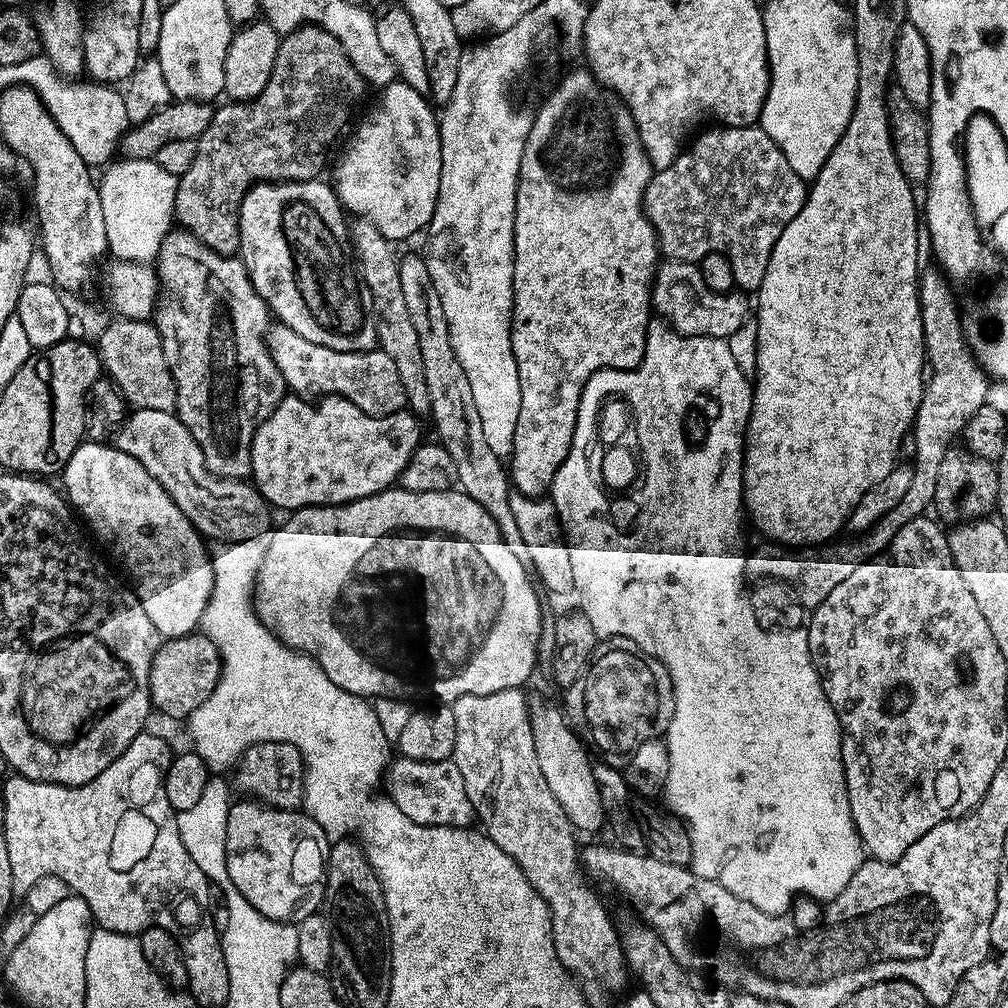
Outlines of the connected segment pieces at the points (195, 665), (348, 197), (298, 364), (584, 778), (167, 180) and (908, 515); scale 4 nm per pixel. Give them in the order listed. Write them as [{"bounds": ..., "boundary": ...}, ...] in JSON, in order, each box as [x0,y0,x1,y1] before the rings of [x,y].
[{"bounds":[150,634,220,721],"boundary":[[[202,634],[179,636],[176,640],[165,639],[156,649],[150,666],[150,698],[158,713],[165,712],[172,720],[187,721],[220,681],[220,648]]]},{"bounds":[334,82,442,242],"boundary":[[[393,82],[383,85],[381,92],[384,93],[381,94],[376,109],[357,126],[348,149],[341,154],[340,161],[336,164],[334,187],[336,197],[351,215],[353,212],[354,215],[361,216],[364,222],[377,228],[389,242],[396,242],[415,232],[423,233],[432,221],[442,178],[440,126],[437,113],[432,113],[433,105],[429,97],[414,90],[414,86]]]},{"bounds":[266,323,405,416],"boundary":[[[282,323],[269,327],[266,343],[268,353],[274,358],[285,385],[297,396],[305,398],[312,398],[317,394],[344,396],[350,402],[354,402],[358,410],[371,416],[385,416],[391,412],[399,412],[405,407],[402,382],[398,382],[398,369],[382,351],[330,350],[330,346],[306,342],[302,334],[294,334],[294,330],[290,330]]]},{"bounds":[528,699,606,833],"boundary":[[[533,699],[528,705],[530,730],[534,734],[534,754],[538,754],[538,770],[550,786],[550,794],[558,798],[558,806],[566,810],[577,833],[596,832],[606,824],[602,798],[598,794],[598,782],[594,782],[593,757],[588,757],[582,741],[576,732],[564,721],[564,716],[548,700]]]},{"bounds":[98,158,177,265],"boundary":[[[127,158],[109,163],[102,173],[104,177],[99,177],[98,187],[102,198],[102,219],[106,221],[108,252],[117,260],[131,260],[133,264],[151,265],[160,253],[164,236],[174,224],[177,176],[162,170],[162,166],[155,162],[137,162]]]},{"bounds":[746,223,990,610],"boundary":[[[921,223],[917,225],[917,230],[916,293],[920,299],[924,355],[928,373],[916,419],[912,421],[910,429],[916,447],[916,458],[910,464],[913,478],[906,494],[900,499],[898,506],[887,511],[871,529],[857,535],[857,540],[853,544],[844,540],[841,544],[829,542],[819,546],[805,546],[799,550],[785,550],[776,546],[773,547],[773,552],[760,552],[757,556],[748,556],[746,576],[749,581],[776,580],[780,584],[785,584],[806,610],[814,609],[826,602],[830,590],[834,590],[834,586],[839,586],[845,578],[850,578],[850,574],[854,574],[860,563],[885,552],[890,542],[894,542],[894,534],[898,534],[898,530],[902,530],[906,522],[914,522],[914,518],[925,515],[933,507],[934,489],[938,486],[938,469],[942,466],[946,450],[953,445],[955,440],[952,439],[955,436],[957,439],[963,433],[966,422],[970,422],[970,418],[974,418],[980,407],[990,400],[990,377],[980,367],[976,355],[968,347],[968,340],[964,336],[962,312],[961,309],[956,309],[956,300],[952,297],[953,285],[944,275],[939,262],[936,261],[936,255],[932,252],[930,226]]]}]

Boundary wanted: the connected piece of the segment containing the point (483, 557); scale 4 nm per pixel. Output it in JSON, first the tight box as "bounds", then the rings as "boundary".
{"bounds":[254,486,542,702],"boundary":[[[399,486],[385,488],[383,492],[367,496],[361,500],[351,500],[348,504],[333,504],[331,506],[313,506],[310,508],[302,508],[291,513],[292,516],[276,533],[273,531],[267,537],[268,545],[266,546],[266,554],[262,558],[262,566],[256,571],[256,591],[254,593],[254,603],[256,606],[256,616],[265,626],[271,630],[283,644],[290,648],[295,648],[298,652],[303,652],[305,656],[311,656],[313,660],[317,660],[322,666],[322,670],[330,678],[330,682],[334,682],[338,686],[342,686],[342,690],[350,690],[356,696],[365,698],[375,698],[377,696],[399,696],[401,698],[413,698],[412,696],[433,696],[436,702],[451,702],[462,698],[463,696],[477,696],[478,694],[494,694],[498,690],[506,690],[507,688],[520,688],[532,676],[532,671],[538,665],[538,649],[540,646],[540,625],[542,617],[540,617],[540,604],[536,598],[537,585],[528,578],[528,572],[524,569],[524,560],[518,554],[514,554],[514,550],[510,550],[510,546],[502,538],[502,534],[498,530],[498,526],[494,522],[494,518],[490,518],[490,514],[486,514],[486,510],[482,510],[482,506],[478,506],[478,502],[474,502],[474,498],[470,498],[465,492],[459,490],[449,490],[446,492],[411,492]]]}

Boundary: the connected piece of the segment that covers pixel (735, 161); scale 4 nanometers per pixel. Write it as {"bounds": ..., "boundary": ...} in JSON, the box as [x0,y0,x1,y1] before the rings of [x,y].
{"bounds":[643,124,808,290],"boundary":[[[755,124],[750,127],[730,127],[723,125],[711,128],[713,129],[708,132],[701,131],[689,143],[689,146],[681,151],[680,155],[677,156],[676,160],[670,166],[659,169],[651,180],[648,181],[648,186],[643,196],[644,211],[652,224],[652,228],[656,232],[657,245],[663,257],[670,260],[698,264],[706,254],[720,252],[731,263],[733,283],[744,290],[755,290],[759,288],[762,278],[766,274],[766,267],[769,265],[770,254],[773,253],[774,243],[781,237],[782,230],[793,220],[794,215],[798,214],[799,210],[802,210],[802,206],[805,204],[808,186],[804,180],[798,178],[794,170],[790,169],[785,155],[782,154],[782,150],[778,148],[774,140],[759,125]]]}

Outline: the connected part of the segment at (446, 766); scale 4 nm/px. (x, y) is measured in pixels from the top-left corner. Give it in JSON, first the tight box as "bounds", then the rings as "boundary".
{"bounds":[386,756,476,828],"boundary":[[[400,756],[391,761],[386,773],[386,794],[410,818],[426,826],[446,826],[447,828],[472,828],[476,811],[466,794],[466,782],[458,771],[456,761],[449,758],[438,762],[426,762]]]}

